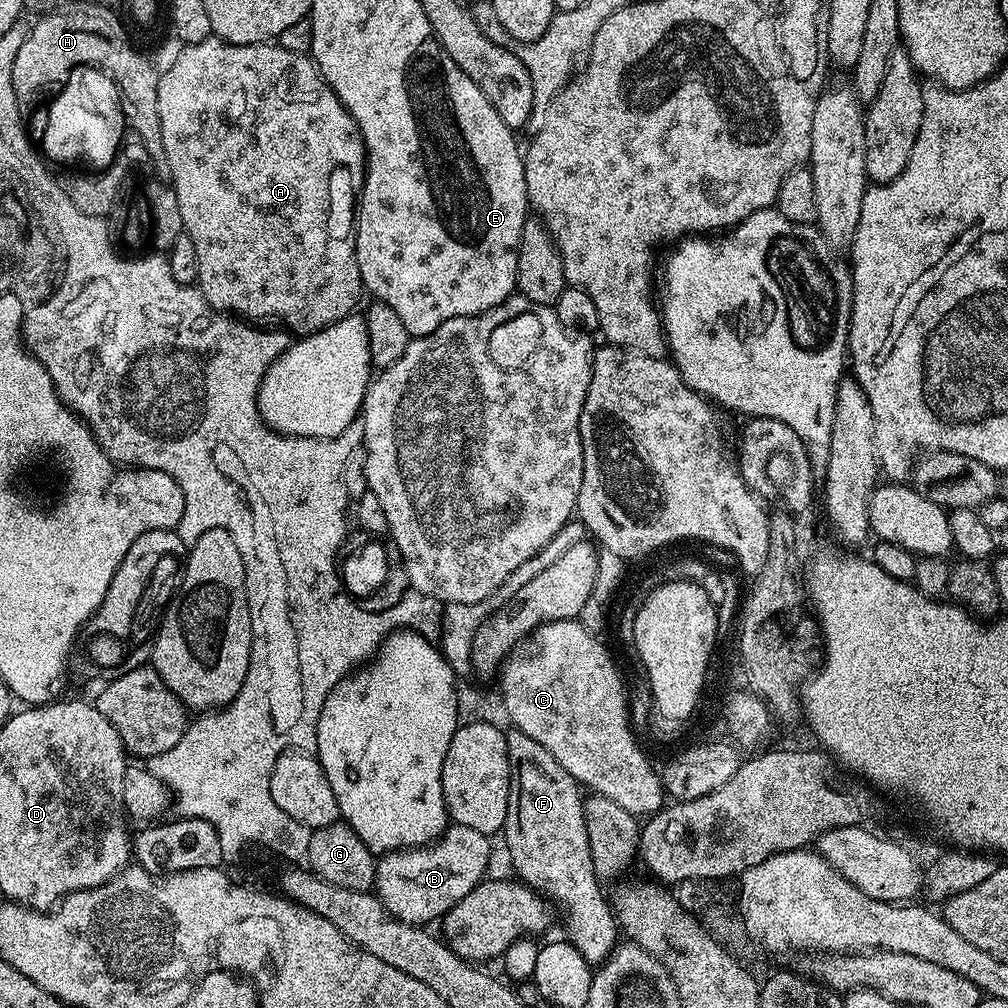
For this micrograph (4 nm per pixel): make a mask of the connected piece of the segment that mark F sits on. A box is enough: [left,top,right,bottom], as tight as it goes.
[502,731,618,966]

